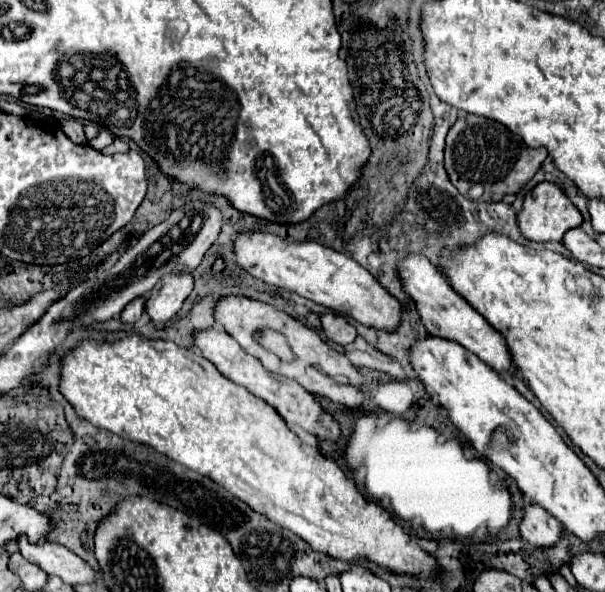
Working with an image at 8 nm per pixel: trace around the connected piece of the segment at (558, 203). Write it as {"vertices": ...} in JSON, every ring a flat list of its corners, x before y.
{"vertices":[[541,182,533,190,529,190,523,198,523,208,517,214,517,226,527,240,533,242,547,242,547,240,561,240,563,234,581,224,579,210,567,200,563,190,553,182]]}

